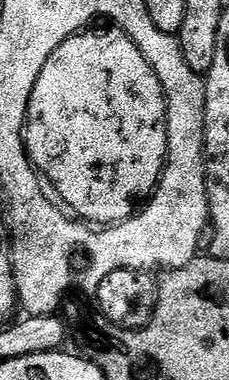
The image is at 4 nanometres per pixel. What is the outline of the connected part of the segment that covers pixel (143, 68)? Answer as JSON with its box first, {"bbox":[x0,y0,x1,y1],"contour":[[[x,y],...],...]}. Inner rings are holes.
{"bbox":[24,28,168,228],"contour":[[[119,28],[96,29],[67,38],[46,60],[28,101],[24,143],[32,165],[60,193],[59,201],[77,219],[107,228],[132,217],[155,193],[167,156],[168,108],[164,85],[136,41]]]}

